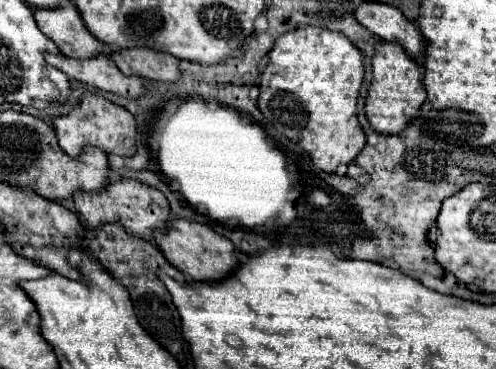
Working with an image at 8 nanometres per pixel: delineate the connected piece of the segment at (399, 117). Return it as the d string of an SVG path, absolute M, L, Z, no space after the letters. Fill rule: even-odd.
M380 42L372 56L372 82L364 104L364 114L370 126L382 134L400 132L402 126L408 126L410 118L418 112L424 100L426 100L426 90L416 62L398 44Z

